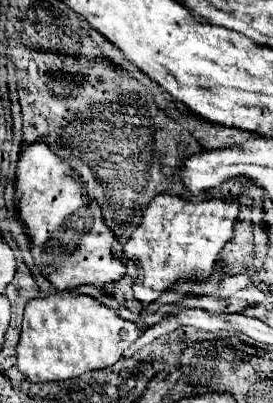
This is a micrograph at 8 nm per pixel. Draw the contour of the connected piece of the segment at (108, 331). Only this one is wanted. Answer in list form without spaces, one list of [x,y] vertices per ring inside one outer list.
[[[46,296],[32,298],[26,304],[22,332],[18,340],[18,370],[32,382],[68,380],[88,370],[110,368],[140,338],[142,328],[136,322],[122,320],[116,310],[100,300],[78,296]]]

